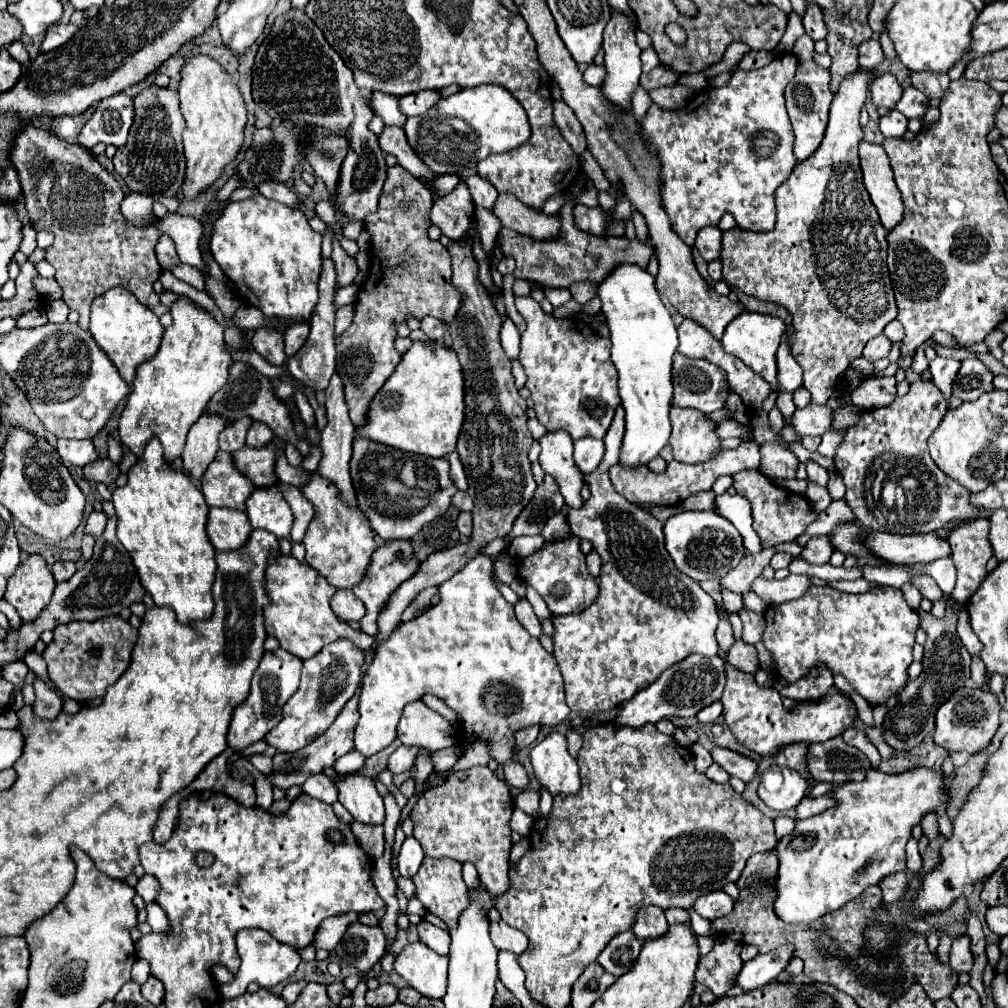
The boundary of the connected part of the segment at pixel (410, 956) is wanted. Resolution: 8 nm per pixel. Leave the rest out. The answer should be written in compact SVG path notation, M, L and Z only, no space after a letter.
M406 944L394 960L394 970L422 996L444 998L448 978L448 956L436 954L426 944Z

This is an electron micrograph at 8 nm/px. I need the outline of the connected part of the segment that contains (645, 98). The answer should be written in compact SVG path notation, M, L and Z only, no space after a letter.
M638 86L638 88L636 88L636 92L632 94L632 110L634 110L634 116L636 116L638 120L642 120L642 118L644 118L646 112L648 112L650 102L652 102L650 94L648 94L642 86Z

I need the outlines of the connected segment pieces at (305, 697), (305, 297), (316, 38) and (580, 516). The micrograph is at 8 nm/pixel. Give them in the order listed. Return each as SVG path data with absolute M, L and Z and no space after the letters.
M334 640L334 644L326 644L322 652L304 662L300 688L290 696L282 710L282 722L266 734L268 746L274 746L278 752L296 752L318 738L328 726L336 720L344 704L354 696L362 678L364 652L354 648L350 640Z
M254 194L248 200L232 202L222 218L214 224L214 232L210 238L210 252L228 280L238 286L236 290L256 308L262 310L266 318L280 320L310 320L312 310L318 302L318 276L322 268L322 252L320 252L320 234L314 232L302 210L284 206L276 200L268 200L262 194Z
M290 10L274 20L268 38L256 54L252 94L254 102L270 118L318 124L330 132L338 132L338 126L342 126L342 136L348 138L350 152L342 164L336 204L346 212L346 220L364 220L376 212L386 180L386 162L384 152L378 148L378 136L368 128L374 112L354 84L350 68L330 48L322 30L304 10Z
M618 406L610 430L606 432L604 444L606 454L602 464L586 478L590 484L590 500L584 502L580 510L568 510L566 522L570 534L576 538L584 538L592 542L592 548L602 558L602 574L600 574L600 594L578 614L568 616L554 616L554 658L560 666L564 688L566 688L566 704L574 712L604 712L616 708L618 704L630 700L636 692L650 686L662 670L670 668L672 664L684 660L692 652L700 652L704 656L718 654L718 644L714 638L718 626L718 612L714 600L700 588L698 582L682 574L670 554L664 548L664 532L662 522L658 522L648 512L640 510L624 496L620 496L608 480L608 468L616 464L620 446L624 436L624 408Z

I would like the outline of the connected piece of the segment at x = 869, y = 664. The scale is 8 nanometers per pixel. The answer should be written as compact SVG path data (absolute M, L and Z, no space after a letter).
M812 586L802 598L768 606L764 612L766 628L762 634L762 644L772 654L776 662L776 674L788 684L794 684L810 672L810 668L826 666L832 674L842 674L848 684L872 706L888 706L890 698L896 696L908 682L908 666L912 664L914 634L920 626L920 616L912 610L900 588L876 586L862 594L848 594L828 586Z

